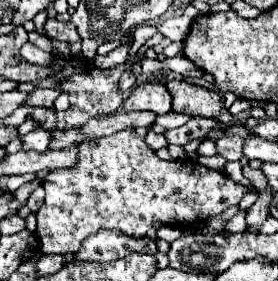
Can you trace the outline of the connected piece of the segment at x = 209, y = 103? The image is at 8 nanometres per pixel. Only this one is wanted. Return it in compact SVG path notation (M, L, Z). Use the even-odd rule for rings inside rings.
M166 82L168 92L172 94L172 112L188 114L188 116L204 116L204 118L218 118L222 100L216 92L206 88L188 84L188 82Z

